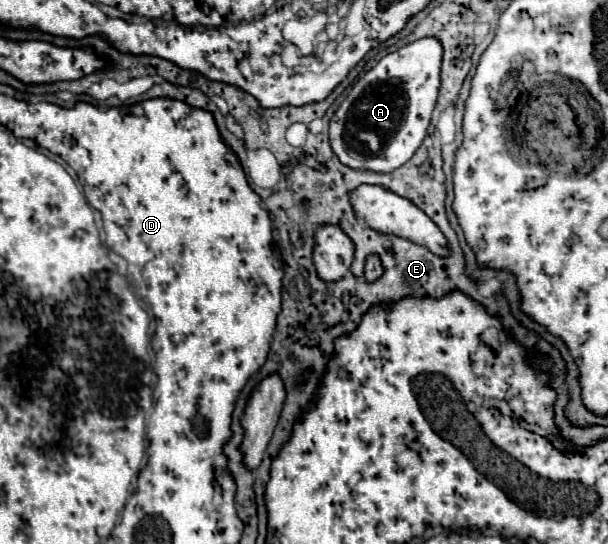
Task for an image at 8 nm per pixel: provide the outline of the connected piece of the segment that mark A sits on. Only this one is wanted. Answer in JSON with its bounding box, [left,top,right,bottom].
[330,36,440,172]

